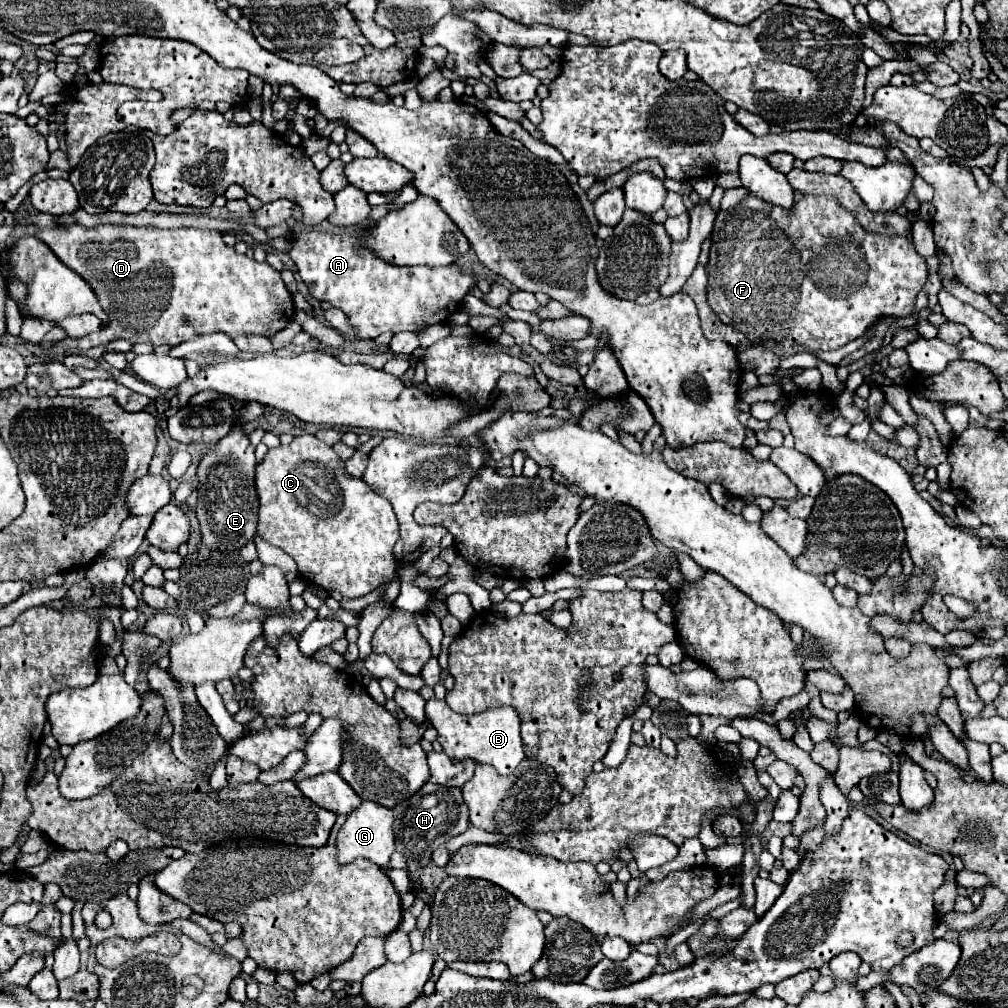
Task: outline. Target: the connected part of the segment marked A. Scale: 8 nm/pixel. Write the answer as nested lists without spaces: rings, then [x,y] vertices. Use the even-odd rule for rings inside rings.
[[[310,231],[300,235],[292,241],[292,249],[288,251],[290,259],[296,263],[300,279],[306,283],[310,295],[318,301],[328,301],[332,307],[342,309],[350,317],[350,325],[354,325],[354,331],[362,339],[376,339],[380,333],[392,331],[422,331],[428,325],[434,323],[448,323],[452,313],[456,313],[462,307],[464,295],[470,291],[470,287],[476,285],[476,279],[472,275],[460,273],[456,265],[446,267],[394,267],[370,251],[360,253],[360,241],[364,241],[362,231],[334,231],[334,233],[322,233],[322,231]]]

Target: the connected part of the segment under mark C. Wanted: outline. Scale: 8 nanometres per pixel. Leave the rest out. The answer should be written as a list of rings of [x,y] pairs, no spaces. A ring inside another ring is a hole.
[[[300,435],[300,437],[294,437],[294,441],[290,445],[280,445],[276,449],[268,449],[264,459],[256,465],[256,489],[258,489],[258,501],[260,501],[260,519],[258,519],[258,533],[256,535],[260,539],[284,549],[296,561],[302,581],[306,581],[314,587],[322,587],[322,589],[336,589],[342,593],[344,599],[358,599],[358,597],[364,597],[366,593],[374,591],[380,583],[388,581],[396,573],[398,563],[394,561],[392,547],[398,541],[398,521],[396,521],[396,515],[392,511],[390,501],[386,501],[378,493],[374,493],[362,479],[348,477],[346,469],[344,469],[344,461],[332,451],[332,447],[328,447],[326,443],[316,439],[314,435]]]

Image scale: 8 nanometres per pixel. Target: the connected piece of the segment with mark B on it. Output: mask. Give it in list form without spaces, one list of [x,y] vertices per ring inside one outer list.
[[[430,699],[426,701],[426,715],[438,731],[438,741],[442,743],[444,753],[452,759],[472,759],[476,763],[492,765],[500,775],[510,775],[526,757],[520,741],[520,717],[512,707],[488,709],[476,715],[458,715],[446,701]]]

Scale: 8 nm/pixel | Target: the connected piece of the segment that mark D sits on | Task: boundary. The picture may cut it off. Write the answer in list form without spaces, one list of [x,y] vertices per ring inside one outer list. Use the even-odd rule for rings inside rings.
[[[82,225],[38,229],[38,237],[56,253],[56,257],[76,271],[94,289],[98,303],[110,317],[110,321],[82,339],[64,339],[52,347],[42,347],[42,353],[50,353],[62,361],[66,355],[80,355],[90,347],[108,343],[114,339],[126,339],[130,343],[180,345],[198,335],[226,333],[230,339],[238,335],[262,335],[274,337],[294,319],[294,301],[286,289],[280,273],[268,263],[258,263],[246,255],[238,255],[232,247],[224,245],[222,233],[202,229],[156,229],[156,227],[132,227],[132,225],[98,225],[86,229]]]

